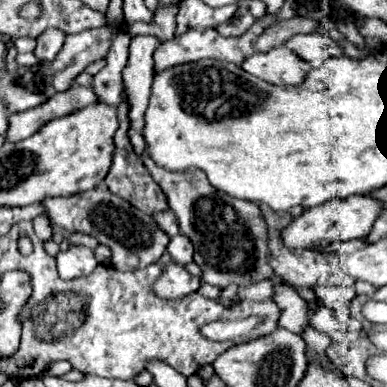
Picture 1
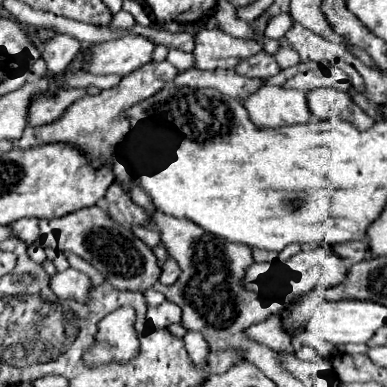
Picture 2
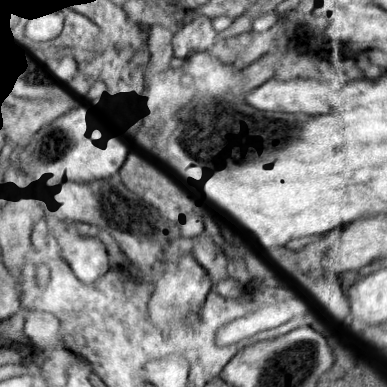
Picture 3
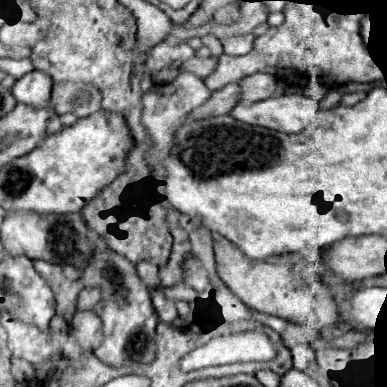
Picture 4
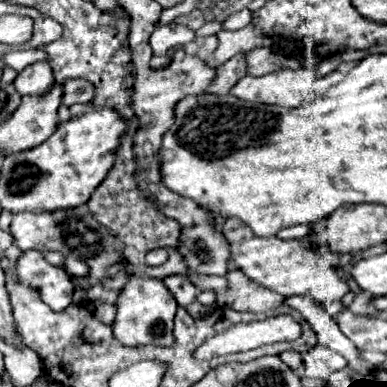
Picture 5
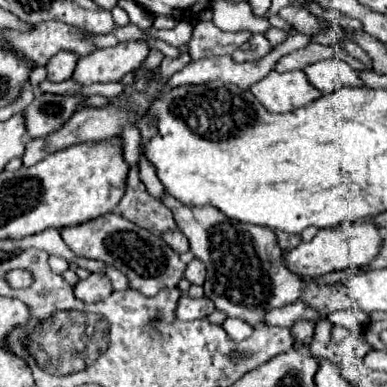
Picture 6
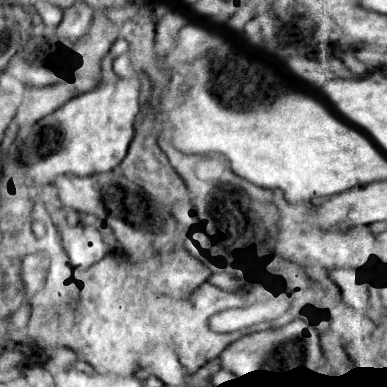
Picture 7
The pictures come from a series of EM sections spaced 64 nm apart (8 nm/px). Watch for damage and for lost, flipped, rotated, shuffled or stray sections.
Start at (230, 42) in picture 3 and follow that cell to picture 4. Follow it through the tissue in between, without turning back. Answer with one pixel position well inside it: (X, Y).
(201, 67)

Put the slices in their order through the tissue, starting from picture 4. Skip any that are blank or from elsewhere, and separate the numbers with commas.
4, 5, 3, 7, 1, 6, 2

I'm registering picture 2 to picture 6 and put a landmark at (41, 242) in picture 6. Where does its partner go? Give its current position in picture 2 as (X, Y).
(17, 228)

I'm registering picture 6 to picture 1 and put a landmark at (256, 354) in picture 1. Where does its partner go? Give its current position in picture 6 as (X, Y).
(268, 379)

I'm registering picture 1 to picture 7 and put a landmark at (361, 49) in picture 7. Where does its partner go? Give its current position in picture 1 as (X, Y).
(363, 23)

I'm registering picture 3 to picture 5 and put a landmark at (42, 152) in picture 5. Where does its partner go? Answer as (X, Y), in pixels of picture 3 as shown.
(79, 118)

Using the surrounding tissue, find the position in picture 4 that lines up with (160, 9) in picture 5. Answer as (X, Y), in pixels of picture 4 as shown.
(166, 21)

